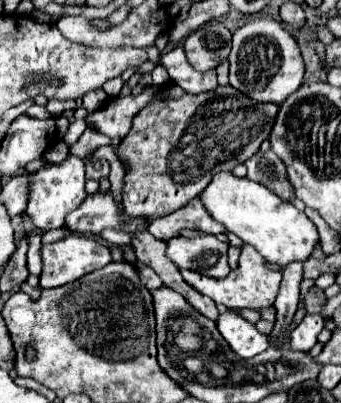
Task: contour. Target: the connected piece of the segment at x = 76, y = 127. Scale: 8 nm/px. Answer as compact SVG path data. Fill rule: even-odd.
M77 119L70 124L70 128L68 128L68 132L66 132L66 136L64 136L64 142L68 144L68 146L72 146L80 136L82 136L82 132L86 130L86 122L82 119Z

